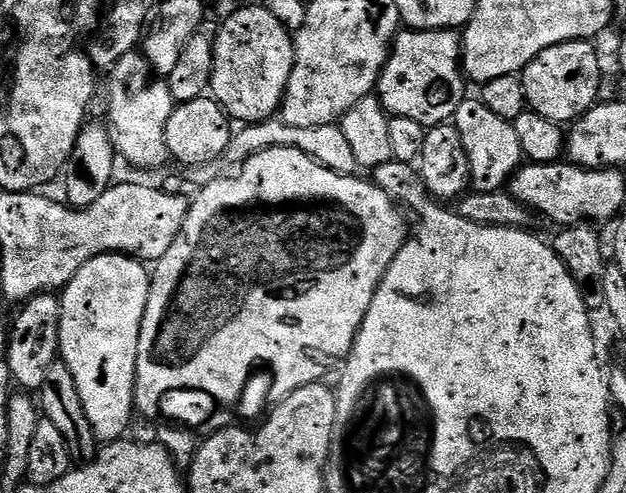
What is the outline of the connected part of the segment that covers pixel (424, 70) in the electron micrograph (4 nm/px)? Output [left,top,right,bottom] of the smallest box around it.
[376,29,468,129]

